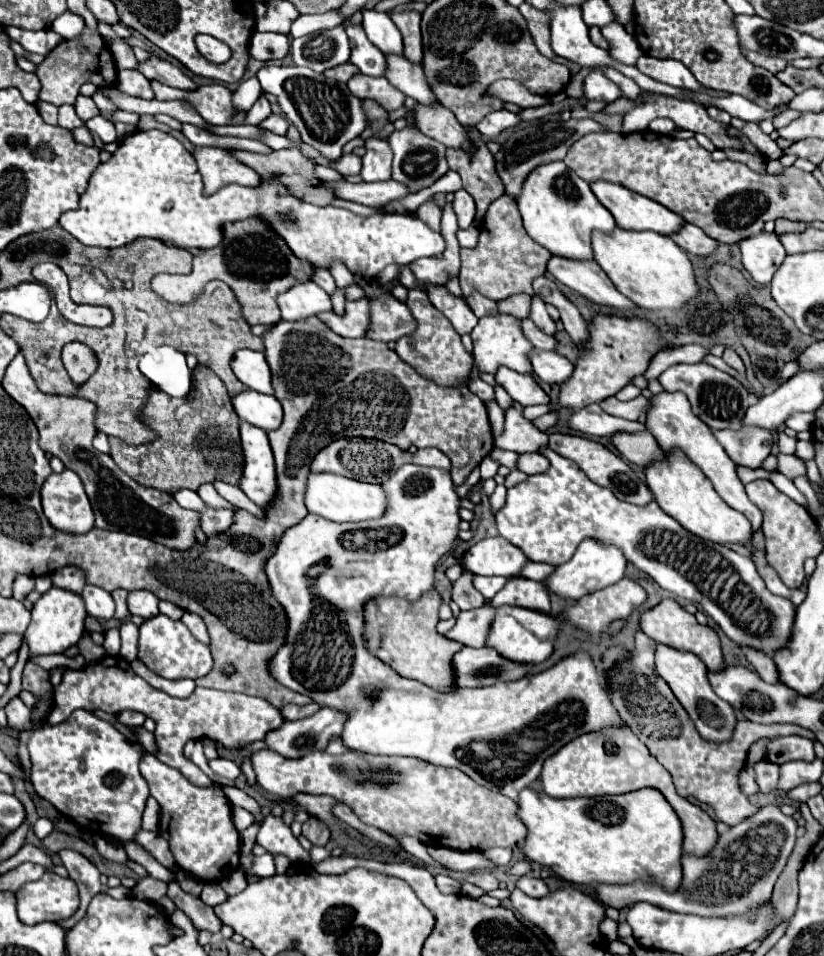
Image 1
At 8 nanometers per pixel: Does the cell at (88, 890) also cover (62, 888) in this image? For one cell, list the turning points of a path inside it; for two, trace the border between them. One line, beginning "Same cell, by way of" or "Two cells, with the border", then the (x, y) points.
Two cells, with the border (60, 924), (73, 917), (80, 906), (78, 886), (75, 881), (69, 878)

